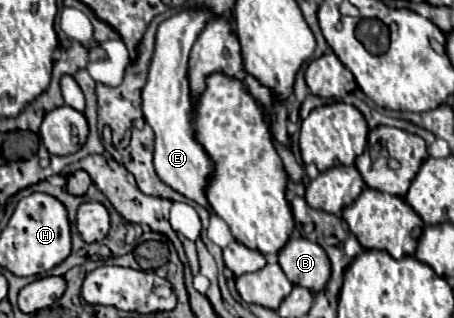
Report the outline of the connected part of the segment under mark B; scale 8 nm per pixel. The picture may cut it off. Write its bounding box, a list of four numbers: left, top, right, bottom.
[277,237,331,293]

